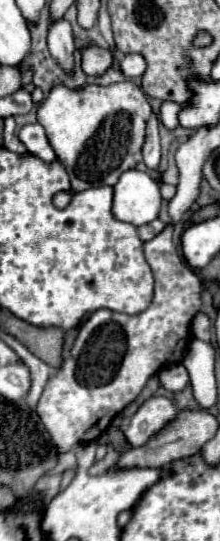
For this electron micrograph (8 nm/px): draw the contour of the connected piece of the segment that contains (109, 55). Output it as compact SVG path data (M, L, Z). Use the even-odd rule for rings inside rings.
M86 47L82 49L82 69L86 75L104 75L108 67L112 67L114 53L102 47Z

